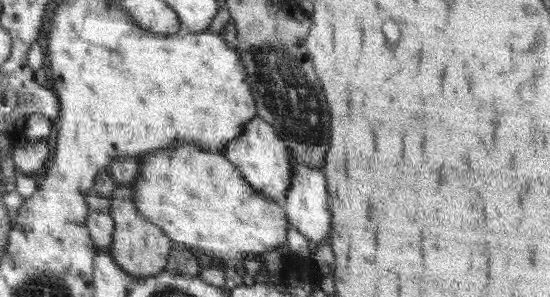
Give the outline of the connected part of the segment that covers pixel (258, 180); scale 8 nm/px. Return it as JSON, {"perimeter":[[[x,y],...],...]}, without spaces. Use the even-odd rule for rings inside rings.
{"perimeter":[[[256,116],[245,125],[245,131],[237,139],[227,143],[225,149],[220,153],[229,159],[229,162],[240,168],[241,175],[253,187],[256,187],[265,196],[273,198],[283,206],[285,193],[291,187],[291,173],[293,173],[293,166],[289,162],[290,152],[289,144],[280,137],[276,128]]]}

